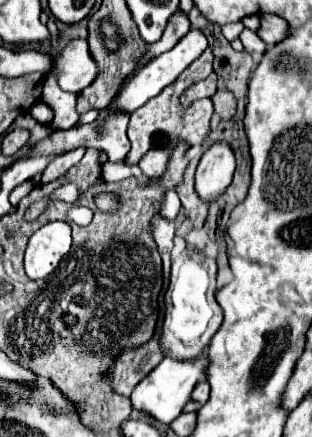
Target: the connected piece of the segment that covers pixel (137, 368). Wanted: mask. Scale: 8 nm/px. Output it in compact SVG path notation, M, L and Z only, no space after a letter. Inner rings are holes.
M160 334L134 350L126 350L118 356L114 370L112 370L112 388L116 388L118 394L130 396L136 384L148 376L164 358L164 352L160 348Z

